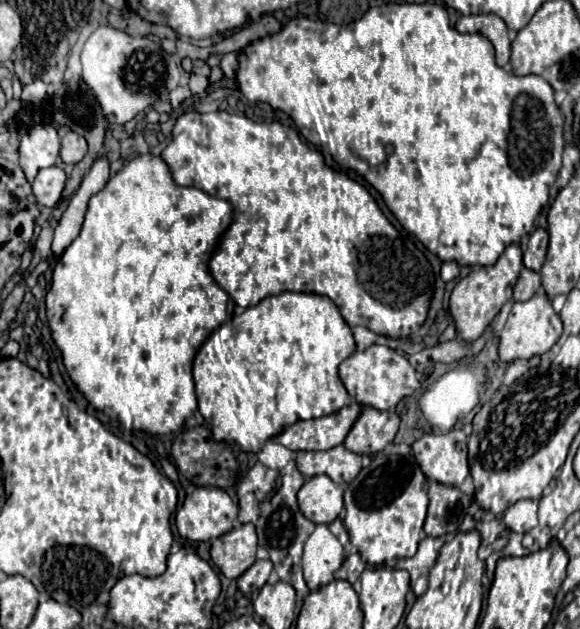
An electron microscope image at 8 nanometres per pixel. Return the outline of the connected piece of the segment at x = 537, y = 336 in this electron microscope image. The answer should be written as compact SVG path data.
M538 291L530 301L512 305L508 321L500 335L500 343L498 343L500 361L512 363L516 359L530 359L534 355L542 355L558 341L560 335L562 335L562 321L554 313L550 299L542 291Z

